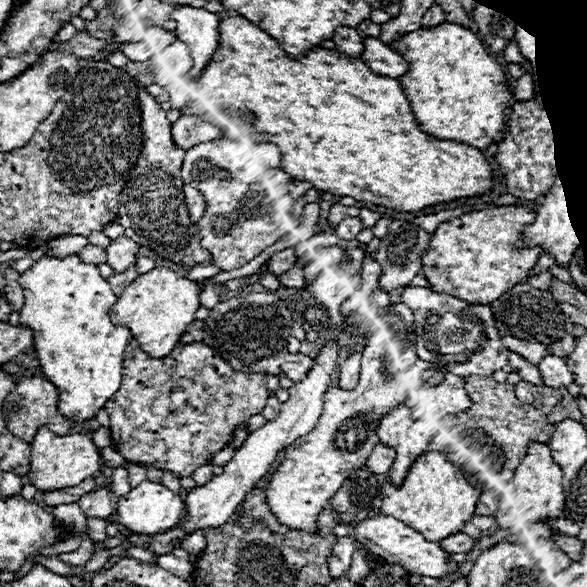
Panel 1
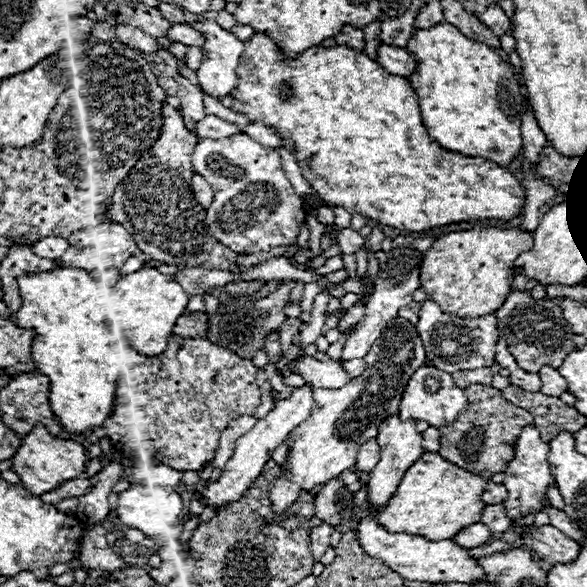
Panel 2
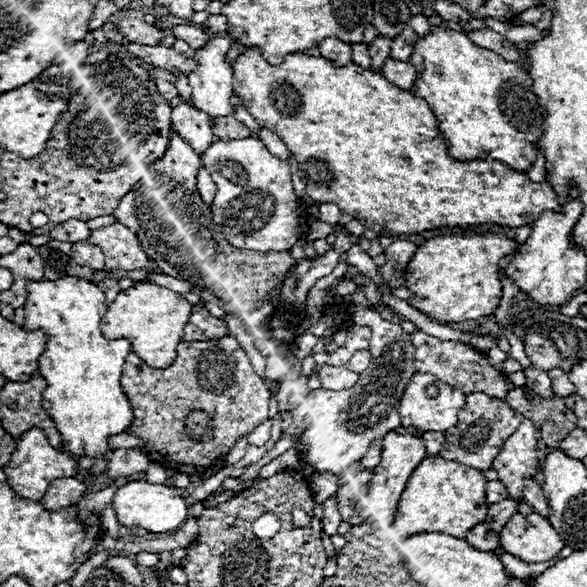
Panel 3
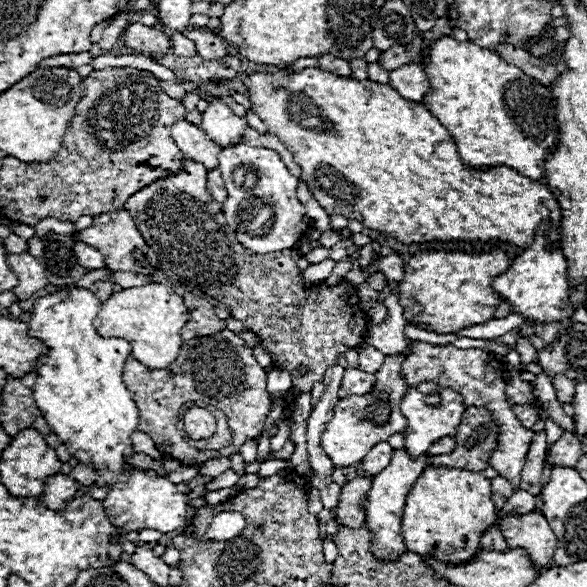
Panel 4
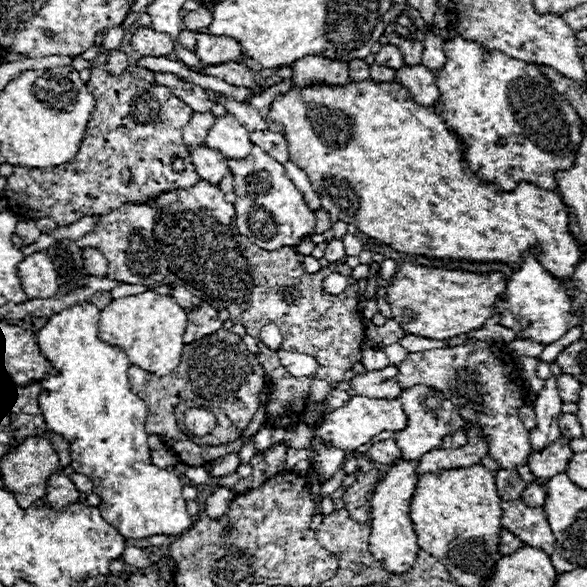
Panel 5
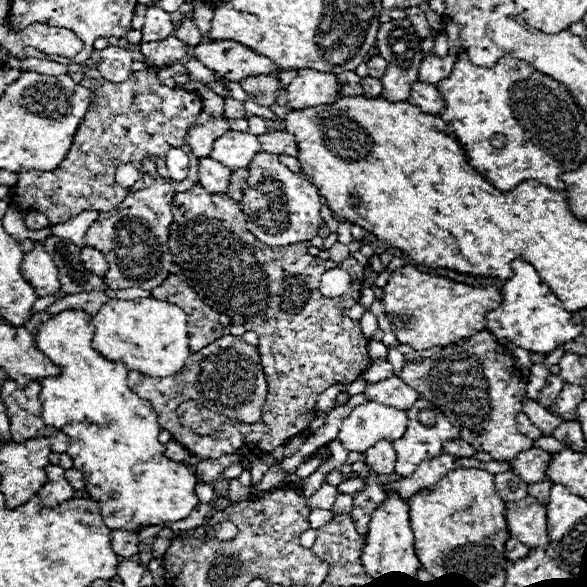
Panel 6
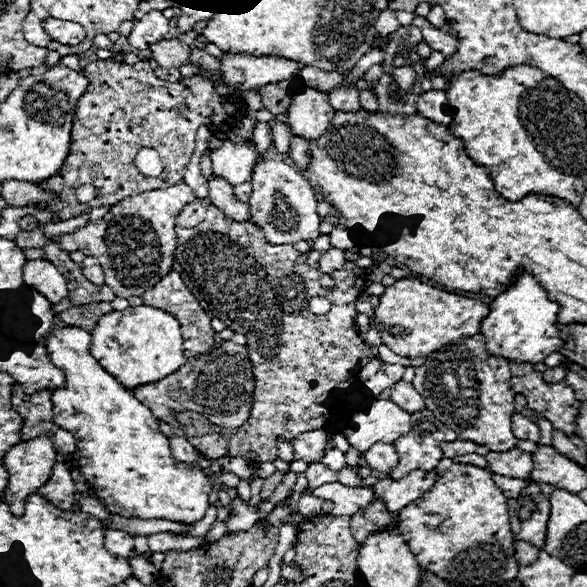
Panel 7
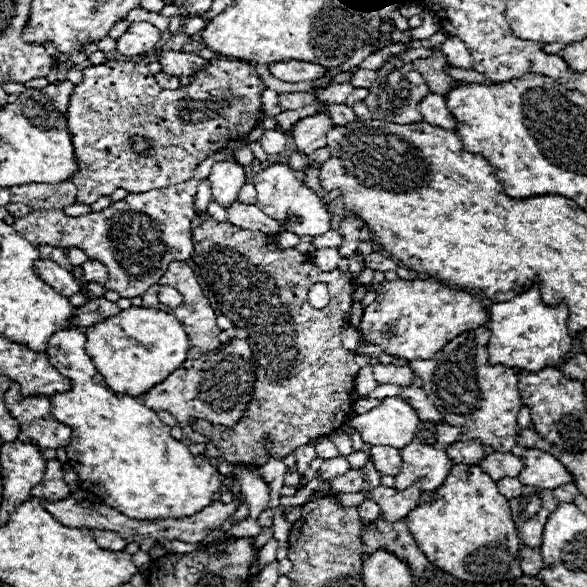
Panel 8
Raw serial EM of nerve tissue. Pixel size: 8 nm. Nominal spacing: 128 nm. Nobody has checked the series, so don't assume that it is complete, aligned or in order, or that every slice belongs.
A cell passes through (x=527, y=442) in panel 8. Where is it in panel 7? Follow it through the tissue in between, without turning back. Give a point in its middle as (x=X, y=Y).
(x=524, y=429)

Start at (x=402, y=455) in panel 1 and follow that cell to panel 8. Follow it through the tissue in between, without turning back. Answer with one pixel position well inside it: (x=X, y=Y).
(x=388, y=581)

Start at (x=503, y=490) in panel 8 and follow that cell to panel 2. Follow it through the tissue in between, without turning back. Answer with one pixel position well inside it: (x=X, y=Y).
(x=497, y=492)

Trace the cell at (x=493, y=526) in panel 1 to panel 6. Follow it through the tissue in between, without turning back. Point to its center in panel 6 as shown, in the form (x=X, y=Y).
(x=541, y=490)

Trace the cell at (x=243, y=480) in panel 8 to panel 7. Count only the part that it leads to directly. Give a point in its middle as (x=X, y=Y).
(x=268, y=488)

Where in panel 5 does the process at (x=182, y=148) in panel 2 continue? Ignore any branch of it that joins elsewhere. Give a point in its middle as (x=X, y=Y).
(x=260, y=288)

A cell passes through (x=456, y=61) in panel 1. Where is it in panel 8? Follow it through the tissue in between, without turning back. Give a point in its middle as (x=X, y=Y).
(x=544, y=141)

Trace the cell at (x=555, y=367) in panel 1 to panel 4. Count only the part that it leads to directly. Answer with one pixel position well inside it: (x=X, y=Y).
(x=565, y=387)

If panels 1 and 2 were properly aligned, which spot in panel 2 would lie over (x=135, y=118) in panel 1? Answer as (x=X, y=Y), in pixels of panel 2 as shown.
(x=139, y=106)

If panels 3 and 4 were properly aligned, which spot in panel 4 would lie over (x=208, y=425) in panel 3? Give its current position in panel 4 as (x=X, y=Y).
(x=206, y=422)

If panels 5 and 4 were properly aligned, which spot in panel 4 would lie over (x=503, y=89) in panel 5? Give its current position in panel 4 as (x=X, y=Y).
(x=500, y=90)

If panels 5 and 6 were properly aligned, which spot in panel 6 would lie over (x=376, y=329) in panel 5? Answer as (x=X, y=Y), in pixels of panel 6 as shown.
(x=379, y=331)

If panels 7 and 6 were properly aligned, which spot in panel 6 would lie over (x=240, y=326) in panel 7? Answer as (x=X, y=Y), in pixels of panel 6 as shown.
(x=246, y=324)

